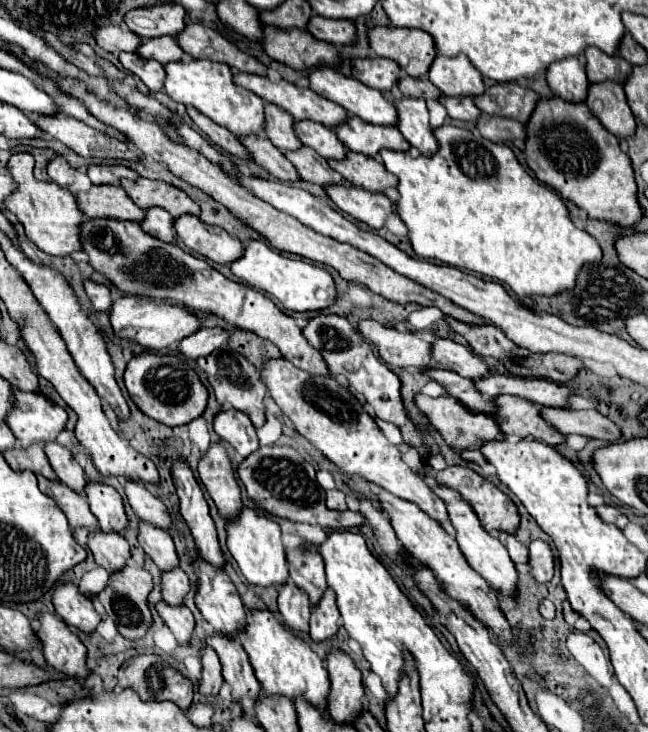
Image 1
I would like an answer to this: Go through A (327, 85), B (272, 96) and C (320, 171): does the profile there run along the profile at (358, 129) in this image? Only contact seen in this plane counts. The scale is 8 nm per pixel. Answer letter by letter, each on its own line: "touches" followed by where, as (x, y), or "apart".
A: touches (368, 121)
B: touches (340, 122)
C: apart

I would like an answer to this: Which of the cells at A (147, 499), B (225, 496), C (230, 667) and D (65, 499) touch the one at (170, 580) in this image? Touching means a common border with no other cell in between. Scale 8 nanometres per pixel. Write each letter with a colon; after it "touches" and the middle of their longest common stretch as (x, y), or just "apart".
A: apart
B: apart
C: apart
D: apart

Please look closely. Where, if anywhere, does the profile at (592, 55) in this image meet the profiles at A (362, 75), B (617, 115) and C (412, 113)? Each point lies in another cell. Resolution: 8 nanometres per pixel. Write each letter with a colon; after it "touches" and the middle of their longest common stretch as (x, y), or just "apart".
A: apart
B: touches (606, 80)
C: apart

